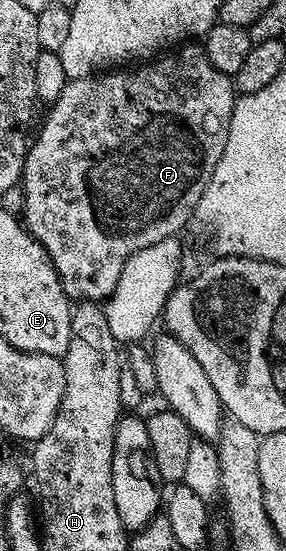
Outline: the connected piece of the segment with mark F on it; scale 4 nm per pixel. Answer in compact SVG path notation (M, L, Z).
M189 42L152 62L142 63L132 70L110 70L104 74L70 80L63 86L63 94L48 109L49 117L41 128L41 133L29 145L25 156L23 173L23 223L29 233L44 246L55 270L61 279L61 285L70 301L105 302L108 301L119 282L124 264L136 252L154 246L164 239L178 235L181 227L190 223L193 211L197 209L203 190L219 162L223 158L223 146L227 146L229 123L235 103L235 85L232 79L211 64L204 47L197 42Z

